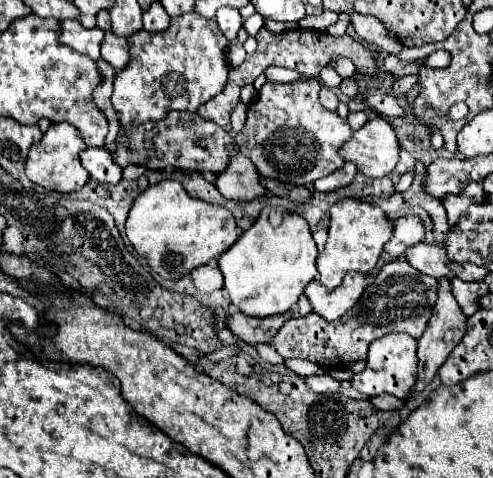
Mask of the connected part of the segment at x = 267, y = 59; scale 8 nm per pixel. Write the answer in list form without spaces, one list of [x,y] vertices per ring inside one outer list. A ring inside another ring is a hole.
[[[265,27],[259,29],[257,33],[257,51],[253,55],[247,55],[247,59],[235,67],[231,73],[229,73],[229,81],[227,81],[227,87],[215,95],[215,99],[211,99],[209,103],[205,103],[203,107],[199,107],[199,115],[203,115],[205,119],[211,119],[215,121],[217,125],[221,125],[225,131],[231,131],[231,123],[229,123],[229,115],[233,111],[233,107],[239,103],[239,91],[243,85],[247,83],[253,83],[267,67],[271,65],[279,65],[279,67],[287,67],[287,69],[295,69],[301,73],[301,77],[317,77],[319,71],[323,67],[329,65],[331,57],[333,55],[341,55],[341,57],[347,57],[353,61],[357,73],[363,73],[363,75],[371,75],[375,77],[379,71],[377,71],[377,61],[375,61],[375,53],[365,49],[357,39],[353,39],[351,35],[343,35],[343,37],[333,37],[329,33],[321,33],[321,31],[309,31],[309,29],[291,29],[291,31],[283,31],[283,33],[273,33]]]

